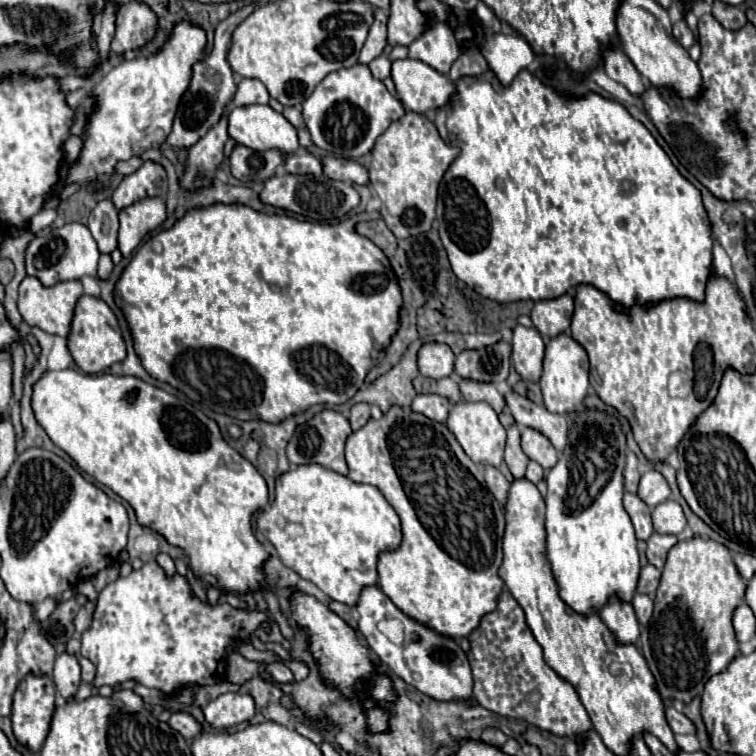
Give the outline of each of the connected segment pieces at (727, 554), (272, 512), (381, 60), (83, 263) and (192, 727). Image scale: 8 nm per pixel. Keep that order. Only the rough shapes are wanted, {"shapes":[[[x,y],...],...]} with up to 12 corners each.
{"shapes":[[[670,549],[640,635],[662,697],[688,703],[736,657],[732,551]],[[282,473],[256,525],[286,567],[350,607],[402,541],[378,487]],[[380,55],[368,65],[374,77],[390,75],[390,59]],[[82,223],[26,249],[26,273],[46,287],[96,277],[98,245]],[[186,711],[172,713],[168,723],[186,739],[202,731],[194,715]]]}

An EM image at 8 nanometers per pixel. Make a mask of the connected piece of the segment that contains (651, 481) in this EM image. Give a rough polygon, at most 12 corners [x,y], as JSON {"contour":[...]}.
{"contour":[[646,471],[638,485],[640,499],[654,509],[670,497],[668,481]]}

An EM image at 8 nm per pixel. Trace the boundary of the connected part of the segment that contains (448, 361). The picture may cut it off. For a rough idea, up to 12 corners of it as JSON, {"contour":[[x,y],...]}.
{"contour":[[424,343],[418,369],[432,379],[450,377],[454,353],[444,343]]}

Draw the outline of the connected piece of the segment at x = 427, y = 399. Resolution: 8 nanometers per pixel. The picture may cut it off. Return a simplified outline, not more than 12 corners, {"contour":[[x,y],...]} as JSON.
{"contour":[[416,395],[412,403],[434,421],[446,421],[450,401],[438,395]]}

